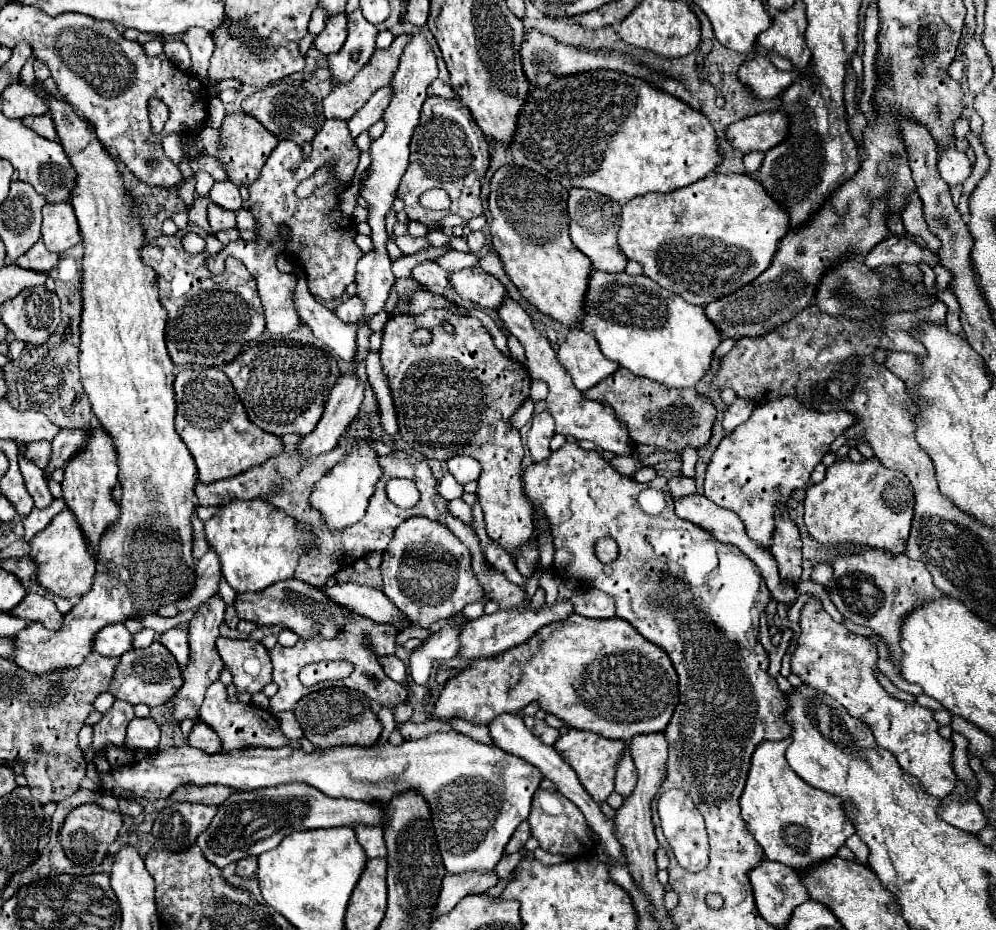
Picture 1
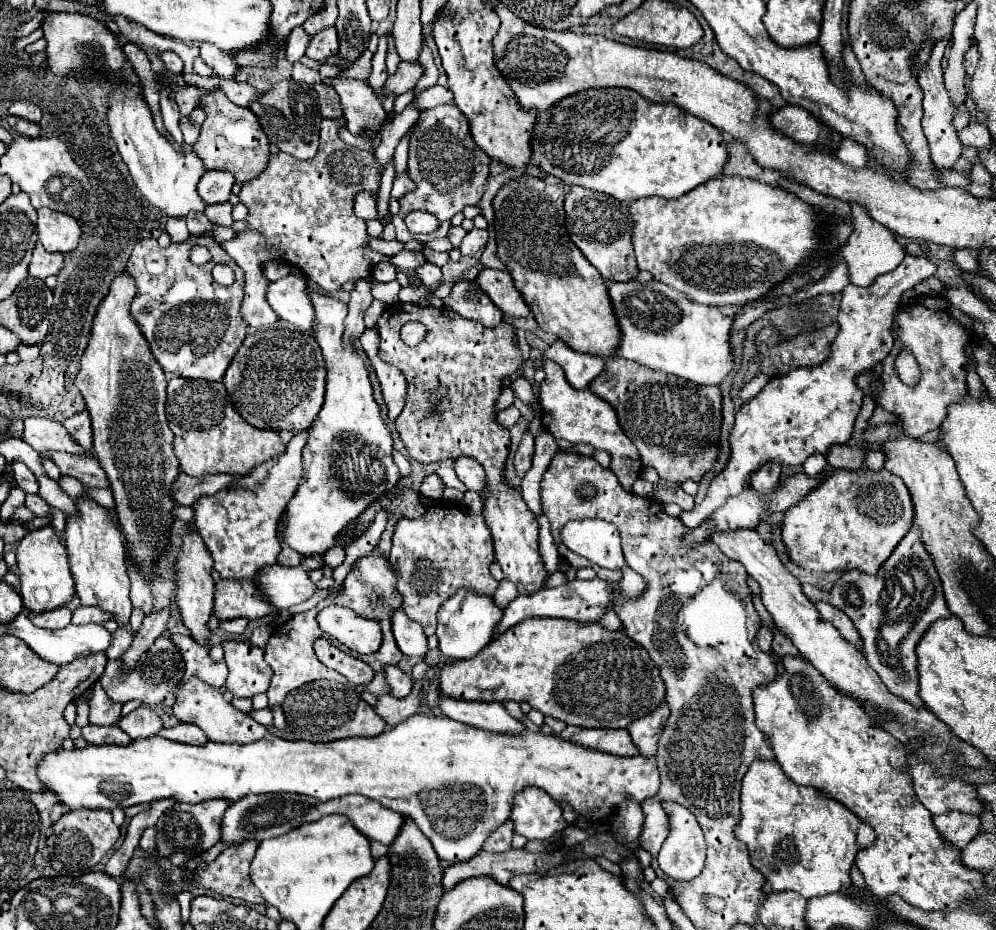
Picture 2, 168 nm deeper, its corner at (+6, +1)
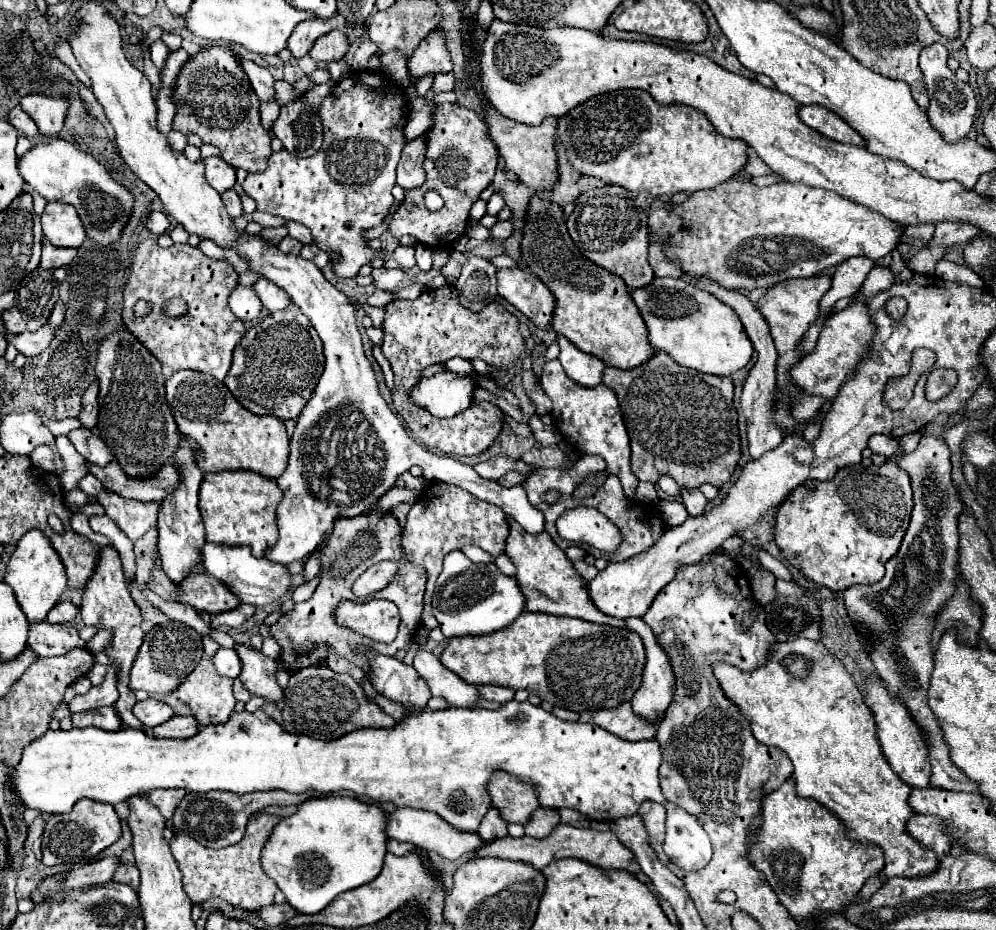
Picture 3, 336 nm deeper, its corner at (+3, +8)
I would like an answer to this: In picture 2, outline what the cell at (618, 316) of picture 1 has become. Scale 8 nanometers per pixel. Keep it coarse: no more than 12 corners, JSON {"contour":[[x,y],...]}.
{"contour":[[659,280],[609,282],[619,358],[701,386],[733,318]]}

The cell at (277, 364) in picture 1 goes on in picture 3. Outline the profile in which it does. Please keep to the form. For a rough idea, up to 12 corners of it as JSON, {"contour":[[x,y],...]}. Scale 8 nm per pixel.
{"contour":[[290,303],[236,345],[224,379],[256,415],[298,419],[322,341]]}

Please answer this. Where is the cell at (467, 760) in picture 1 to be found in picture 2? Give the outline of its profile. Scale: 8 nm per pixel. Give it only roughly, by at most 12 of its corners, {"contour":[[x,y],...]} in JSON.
{"contour":[[415,714],[373,738],[47,754],[69,810],[361,794],[451,864],[529,786],[593,822],[655,758]]}

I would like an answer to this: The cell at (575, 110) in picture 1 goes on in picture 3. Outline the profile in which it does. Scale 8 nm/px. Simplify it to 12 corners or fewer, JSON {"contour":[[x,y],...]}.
{"contour":[[640,89],[558,119],[582,175],[696,193],[734,177],[748,145]]}

